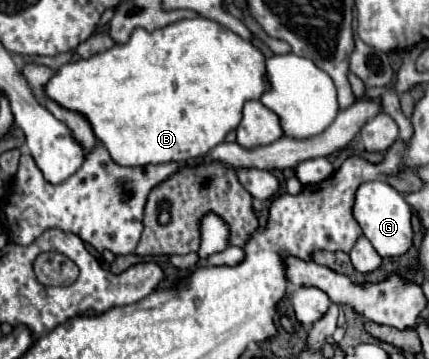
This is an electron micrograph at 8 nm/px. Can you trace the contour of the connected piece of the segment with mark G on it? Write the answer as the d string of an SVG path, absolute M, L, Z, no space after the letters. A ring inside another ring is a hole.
M378 178L358 186L354 196L354 218L362 228L362 234L372 242L376 252L382 258L400 256L412 246L412 224L410 224L410 206L400 192L396 192L386 180Z

